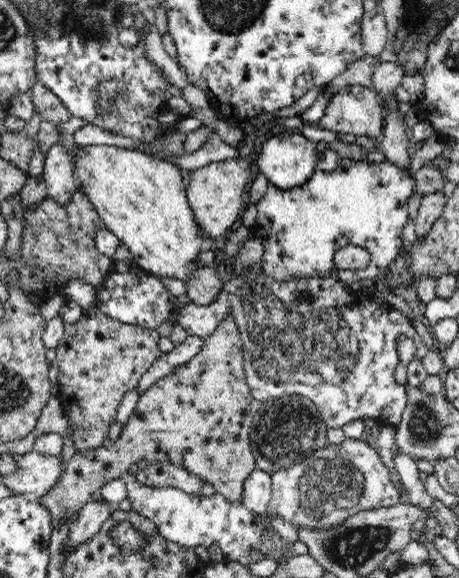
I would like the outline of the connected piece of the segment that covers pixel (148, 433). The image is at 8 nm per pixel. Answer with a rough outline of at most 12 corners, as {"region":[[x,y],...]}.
{"region":[[226,315],[77,451],[39,503],[68,522],[132,463],[165,461],[230,502],[254,471],[243,341]]}

